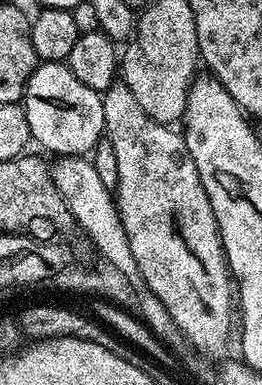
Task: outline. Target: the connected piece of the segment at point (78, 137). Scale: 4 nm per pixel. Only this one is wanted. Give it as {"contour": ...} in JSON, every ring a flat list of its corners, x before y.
{"contour":[[45,61,37,64,36,70,24,85,22,108,29,124,31,140,44,149,49,149,52,155,79,154,88,155,93,152,96,144,104,137,104,116,102,115,103,96,96,93,67,64,58,61]]}

